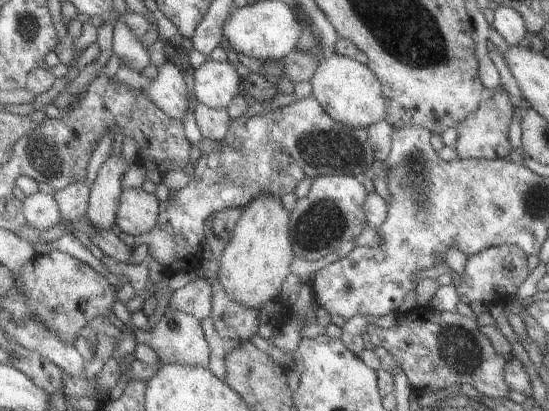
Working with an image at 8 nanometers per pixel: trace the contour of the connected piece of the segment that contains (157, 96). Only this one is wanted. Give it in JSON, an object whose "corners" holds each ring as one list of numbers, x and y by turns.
{"corners":[[165,63,157,68,158,74,145,87,147,95,173,119,183,120,190,107,190,92,178,66]]}

